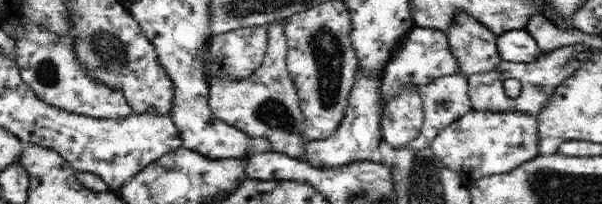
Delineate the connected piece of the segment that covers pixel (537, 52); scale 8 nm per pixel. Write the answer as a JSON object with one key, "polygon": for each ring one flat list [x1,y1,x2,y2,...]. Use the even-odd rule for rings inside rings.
{"polygon":[[525,28,498,35,497,45,505,61,534,62,543,53,537,40]]}

